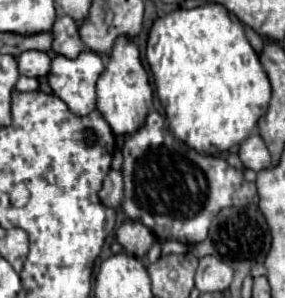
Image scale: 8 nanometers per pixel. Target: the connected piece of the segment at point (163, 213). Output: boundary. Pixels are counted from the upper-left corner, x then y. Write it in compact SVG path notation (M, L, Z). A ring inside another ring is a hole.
M151 111L145 119L145 125L129 135L123 145L123 179L125 179L125 199L123 199L123 211L127 217L141 221L147 225L159 241L181 241L181 243L199 243L207 237L207 229L211 225L211 217L215 217L223 207L245 207L255 197L257 189L255 183L249 183L243 179L243 169L233 169L225 159L203 155L179 141L167 127L165 119Z

